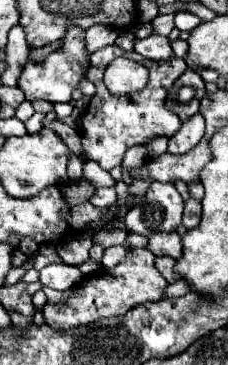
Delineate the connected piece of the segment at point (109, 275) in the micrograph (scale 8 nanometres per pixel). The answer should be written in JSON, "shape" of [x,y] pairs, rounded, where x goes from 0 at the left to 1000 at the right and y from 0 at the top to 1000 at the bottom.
{"shape":[[[636,679],[566,685],[548,712],[522,718],[504,734],[443,734],[443,745],[425,745],[417,756],[382,756],[346,778],[329,778],[303,795],[311,811],[294,822],[250,827],[250,833],[197,827],[197,838],[189,838],[197,888],[224,893],[232,904],[303,904],[303,899],[338,899],[338,893],[382,893],[443,871],[539,866],[557,849],[575,849],[583,838],[601,838],[618,827],[715,816],[732,773],[689,745],[680,707]]]}

